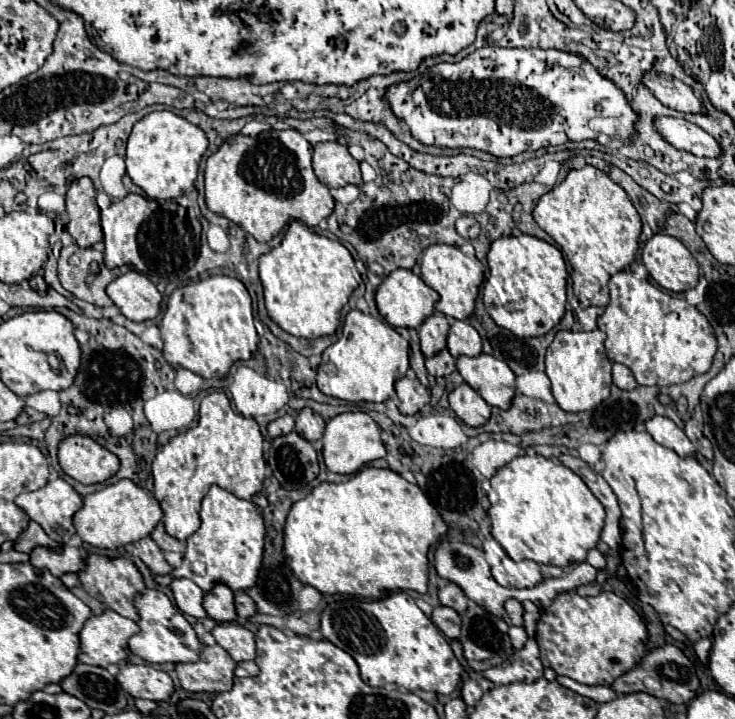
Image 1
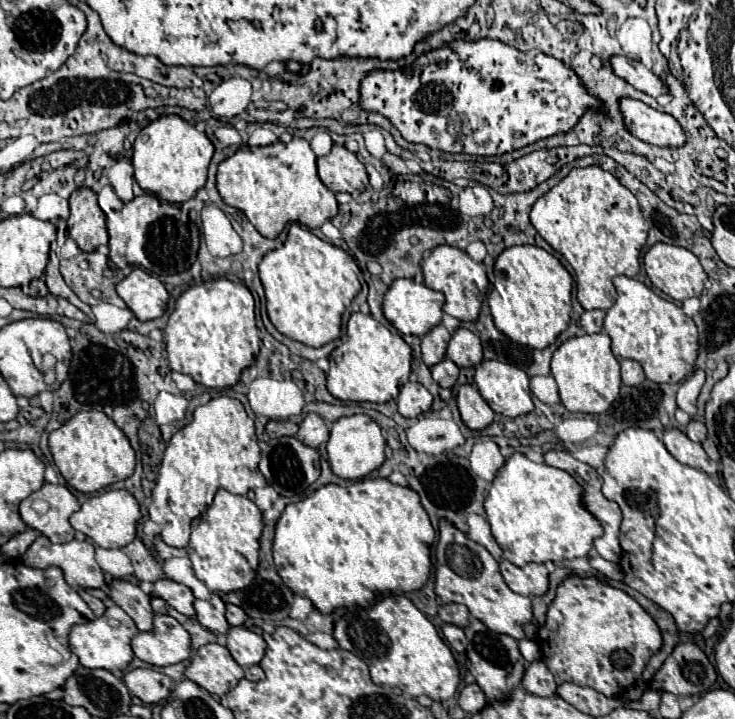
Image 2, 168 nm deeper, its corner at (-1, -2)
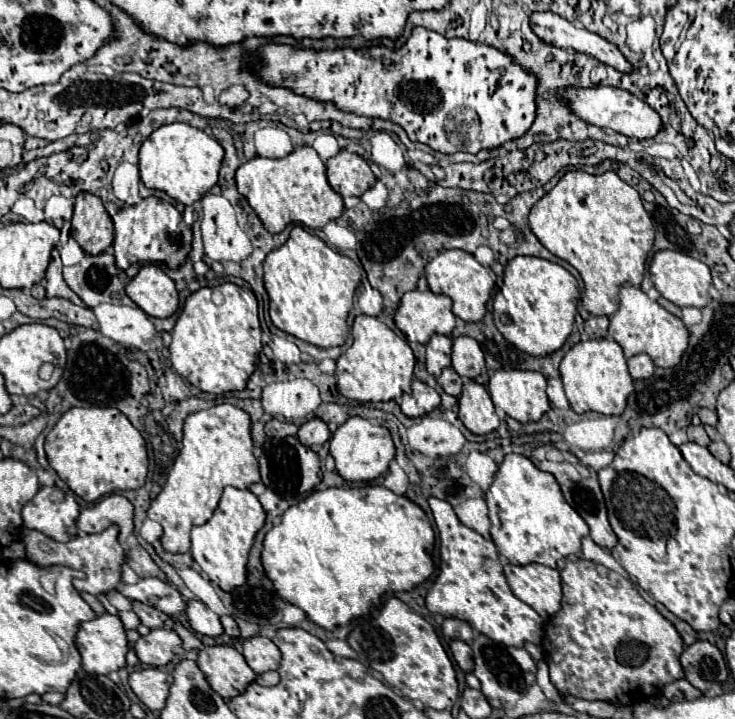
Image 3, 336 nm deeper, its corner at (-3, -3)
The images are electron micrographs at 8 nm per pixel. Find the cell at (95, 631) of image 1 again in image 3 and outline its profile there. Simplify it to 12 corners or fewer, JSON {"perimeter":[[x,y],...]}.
{"perimeter":[[119,615],[81,623],[75,645],[87,673],[125,667]]}

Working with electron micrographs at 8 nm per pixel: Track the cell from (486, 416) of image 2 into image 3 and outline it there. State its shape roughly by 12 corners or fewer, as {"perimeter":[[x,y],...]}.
{"perimeter":[[463,381],[459,419],[475,435],[499,427],[487,389]]}

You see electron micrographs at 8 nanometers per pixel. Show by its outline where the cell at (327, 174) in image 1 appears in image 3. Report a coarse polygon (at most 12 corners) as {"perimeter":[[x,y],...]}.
{"perimeter":[[341,149],[327,165],[341,197],[361,197],[377,181],[369,163]]}

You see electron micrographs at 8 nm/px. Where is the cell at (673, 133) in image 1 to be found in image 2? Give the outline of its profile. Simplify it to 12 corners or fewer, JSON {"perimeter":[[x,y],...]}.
{"perimeter":[[621,98],[625,128],[639,140],[683,146],[673,116],[633,98]]}

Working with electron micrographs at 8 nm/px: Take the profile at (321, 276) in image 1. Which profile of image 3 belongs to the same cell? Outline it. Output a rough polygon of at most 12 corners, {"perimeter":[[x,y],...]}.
{"perimeter":[[297,225],[265,257],[277,329],[317,347],[349,335],[353,259]]}

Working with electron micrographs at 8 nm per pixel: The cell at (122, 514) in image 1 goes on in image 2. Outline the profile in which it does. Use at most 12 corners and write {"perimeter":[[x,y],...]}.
{"perimeter":[[127,490],[89,498],[71,526],[101,548],[135,538],[139,504]]}

